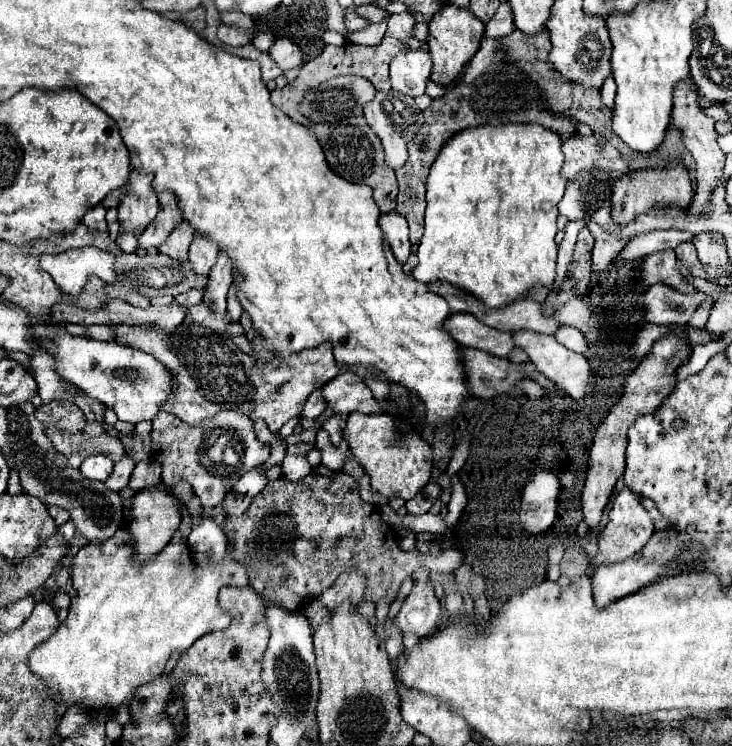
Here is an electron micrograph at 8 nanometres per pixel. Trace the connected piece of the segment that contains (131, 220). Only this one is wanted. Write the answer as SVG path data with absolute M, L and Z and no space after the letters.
M136 170L130 172L128 194L122 198L118 212L120 212L120 222L124 226L124 232L122 232L122 236L118 236L116 242L124 252L136 252L138 240L136 240L134 232L146 230L146 226L158 214L156 192L154 192L150 180L146 180Z

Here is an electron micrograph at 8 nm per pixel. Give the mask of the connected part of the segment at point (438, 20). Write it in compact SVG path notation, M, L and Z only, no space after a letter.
M444 4L438 14L430 20L430 36L428 36L428 52L432 56L432 76L430 80L442 86L450 86L458 74L464 70L464 66L470 62L470 58L480 48L480 40L484 36L484 24L468 10L458 8L454 4Z

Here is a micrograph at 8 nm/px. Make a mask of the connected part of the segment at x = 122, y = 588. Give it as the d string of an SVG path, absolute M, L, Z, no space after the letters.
M118 530L104 544L88 544L80 548L72 560L72 582L78 596L70 606L68 618L58 626L50 640L34 648L28 662L30 670L46 682L48 694L56 702L64 702L66 706L80 704L82 708L100 708L130 704L134 690L160 676L174 652L186 652L190 644L206 632L224 630L230 624L230 616L218 606L218 590L222 586L246 586L248 574L246 568L230 556L224 556L218 564L206 564L200 570L192 562L188 544L180 540L180 534L176 534L158 556L138 560L130 546L128 532Z

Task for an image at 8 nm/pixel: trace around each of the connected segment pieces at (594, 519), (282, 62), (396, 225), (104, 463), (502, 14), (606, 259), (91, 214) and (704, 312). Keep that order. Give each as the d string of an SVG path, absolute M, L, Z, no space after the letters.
M666 334L664 338L660 338L654 344L652 352L630 374L624 396L620 398L620 402L616 406L610 408L608 416L596 430L592 450L590 450L590 460L588 460L586 484L584 484L584 492L582 492L582 512L584 512L584 522L588 524L588 528L596 528L600 524L602 512L608 504L614 484L624 474L624 452L626 452L626 444L628 444L626 432L628 432L630 424L634 424L636 416L652 414L652 412L656 412L656 408L660 408L660 404L664 404L666 396L676 386L676 368L688 358L688 354L690 354L690 348L688 348L684 336Z
M278 38L272 48L270 48L272 60L282 68L282 70L292 70L302 64L302 52L296 44L292 44L286 38Z
M398 212L380 214L380 228L384 230L384 234L390 242L394 256L400 262L406 262L406 258L410 256L410 240L408 240L408 224L406 224L404 216L400 216Z
M102 454L86 458L80 466L80 470L86 478L100 480L100 482L104 482L112 474L112 468L114 468L114 462L108 456L102 456Z
M502 2L494 14L494 18L486 24L486 36L488 38L504 38L514 32L514 22L512 22L512 12L506 2Z
M588 222L588 230L592 232L592 236L596 240L594 254L592 254L592 274L604 272L614 262L614 258L618 256L618 252L624 248L624 244L628 240L622 238L616 230L610 232L596 222Z
M96 206L96 208L92 208L92 210L86 212L86 216L84 216L82 222L88 228L92 228L92 230L108 230L104 216L106 216L106 208L104 206Z
M706 300L706 302L694 312L694 316L690 318L690 326L694 326L694 328L704 328L704 324L706 324L706 320L708 320L710 306L712 306L712 302Z

